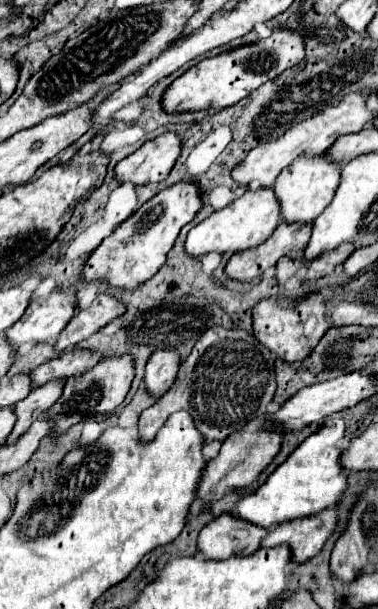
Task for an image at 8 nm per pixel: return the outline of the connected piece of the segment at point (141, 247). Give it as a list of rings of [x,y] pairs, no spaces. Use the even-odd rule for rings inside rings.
[[[181,181],[169,189],[163,189],[101,241],[101,245],[85,261],[81,279],[85,283],[103,281],[119,289],[137,289],[161,269],[181,227],[187,225],[199,209],[201,199],[195,183]]]

